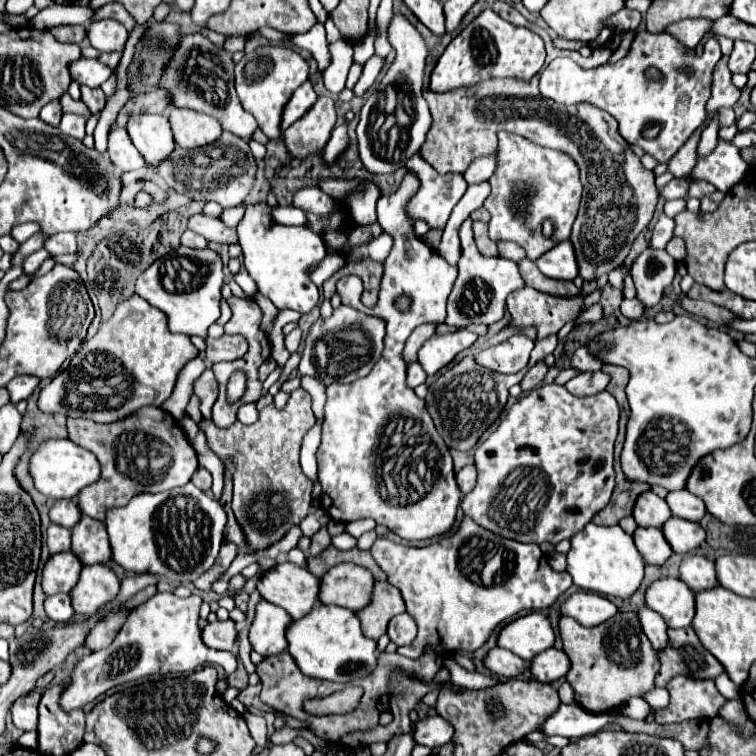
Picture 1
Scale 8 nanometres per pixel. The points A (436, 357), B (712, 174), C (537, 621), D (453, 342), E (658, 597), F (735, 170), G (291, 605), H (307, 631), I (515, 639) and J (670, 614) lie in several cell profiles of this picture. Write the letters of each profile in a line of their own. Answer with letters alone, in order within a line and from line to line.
A D
B F
C I
E J
G
H

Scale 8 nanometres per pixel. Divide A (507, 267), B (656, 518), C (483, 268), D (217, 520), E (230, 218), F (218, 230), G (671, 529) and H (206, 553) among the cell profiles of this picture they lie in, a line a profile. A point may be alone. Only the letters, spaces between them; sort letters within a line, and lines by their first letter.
A C
B
D H
E
F
G

